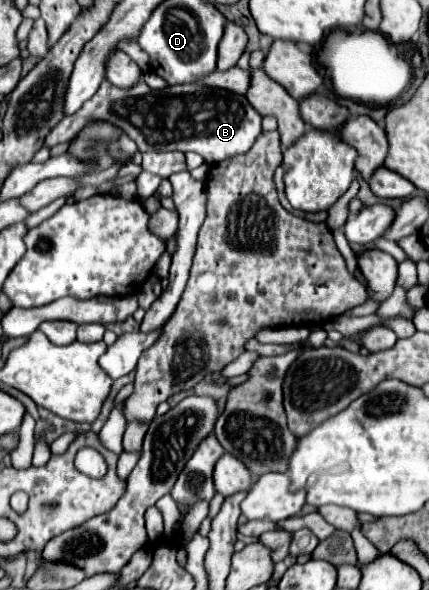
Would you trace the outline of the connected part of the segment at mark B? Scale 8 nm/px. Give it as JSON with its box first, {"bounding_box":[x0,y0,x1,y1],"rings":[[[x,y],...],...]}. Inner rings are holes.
{"bounding_box":[44,80,262,164],"rings":[[[104,80],[98,92],[76,114],[64,116],[52,128],[44,140],[44,146],[52,148],[56,144],[70,142],[88,120],[108,120],[120,126],[138,144],[140,152],[196,152],[208,164],[216,164],[236,154],[248,152],[262,132],[262,116],[252,108],[246,96],[236,92],[202,84],[180,84],[166,86],[164,94],[126,94],[124,88],[116,88],[112,82]],[[152,104],[154,110],[150,110]]]}

